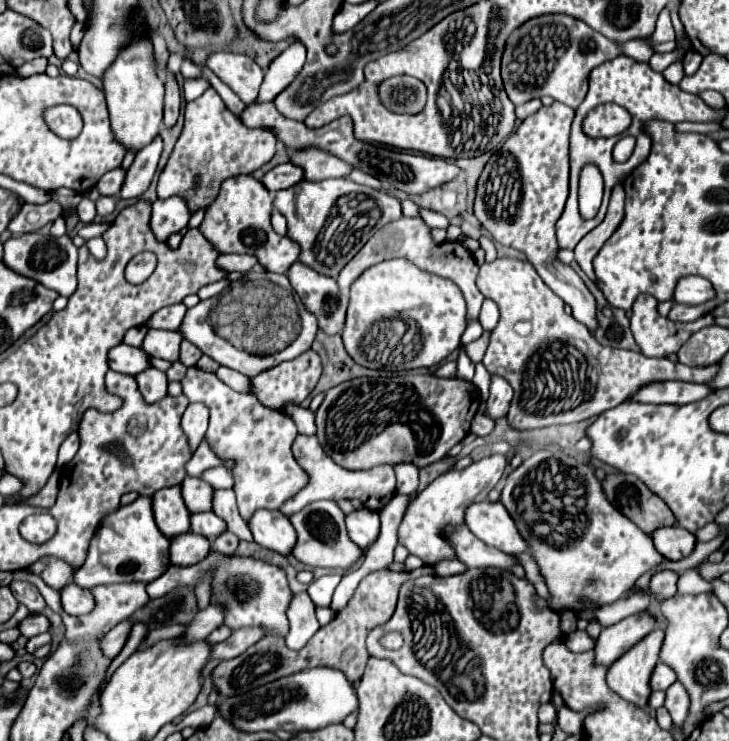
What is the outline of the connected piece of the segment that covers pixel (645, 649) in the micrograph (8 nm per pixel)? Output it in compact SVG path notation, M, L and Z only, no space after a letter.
M655 629L633 649L629 649L607 671L607 685L625 701L645 709L651 695L651 673L659 663L659 649L663 647L663 629Z

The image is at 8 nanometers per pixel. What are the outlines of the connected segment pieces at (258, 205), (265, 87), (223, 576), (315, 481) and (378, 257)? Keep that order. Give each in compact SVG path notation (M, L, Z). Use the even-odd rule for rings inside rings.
M253 175L229 177L223 181L219 197L207 207L205 219L199 225L201 233L221 251L221 253L247 253L255 255L259 263L273 273L285 273L299 257L301 249L289 237L281 237L271 227L271 209L273 197L263 183Z
M293 37L289 47L269 65L257 101L261 103L273 101L275 95L279 95L293 81L293 77L303 67L303 63L305 63L305 45L301 43L301 39Z
M211 553L201 563L191 567L179 567L171 565L167 573L163 573L157 581L149 583L149 597L163 597L171 589L177 587L197 587L205 573L211 573L211 605L219 605L223 609L225 621L223 625L231 631L243 629L243 627L261 627L265 635L279 635L285 637L289 633L289 619L287 619L287 607L293 599L293 593L287 583L287 573L281 567L275 567L271 563L265 563L261 559L253 557L241 557L241 555L225 555L225 553Z
M299 433L295 437L293 455L295 455L297 463L303 465L303 469L307 469L311 479L309 479L309 485L303 489L303 493L299 491L293 499L287 501L287 505L283 503L281 513L285 513L285 515L299 513L309 503L321 501L321 499L335 499L335 501L359 499L363 507L367 507L371 511L381 511L397 495L397 481L395 481L395 473L393 473L391 465L377 465L377 467L367 469L367 471L347 471L347 469L339 467L337 463L333 463L333 459L321 449L315 435L301 435Z
M401 217L399 221L393 221L393 223L385 225L383 229L375 231L375 235L367 241L367 245L343 267L343 271L341 271L339 277L337 277L337 285L339 285L339 287L347 287L347 293L349 293L351 283L353 283L365 269L369 269L371 265L381 263L381 261L385 261L385 259L393 259L393 257L407 257L407 259L413 261L419 269L423 269L423 271L427 271L427 273L435 273L435 275L439 275L439 277L443 277L443 279L453 281L453 283L461 289L461 293L463 293L463 297L465 297L465 303L467 303L467 323L479 319L481 303L483 303L485 297L483 297L483 293L477 289L477 283L475 283L477 273L479 273L479 267L477 267L477 263L475 263L475 259L473 259L473 253L467 251L459 241L455 241L455 243L445 241L445 243L437 245L437 243L431 239L431 235L429 235L429 227L427 227L421 219Z

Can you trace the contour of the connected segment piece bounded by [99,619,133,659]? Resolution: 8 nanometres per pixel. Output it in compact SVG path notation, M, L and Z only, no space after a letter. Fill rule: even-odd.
M127 619L127 621L119 623L115 629L111 629L109 633L105 633L103 641L99 641L99 649L101 649L101 653L103 653L105 657L113 659L113 657L121 651L121 647L123 647L125 641L127 641L127 635L129 635L131 625L133 625L133 621Z

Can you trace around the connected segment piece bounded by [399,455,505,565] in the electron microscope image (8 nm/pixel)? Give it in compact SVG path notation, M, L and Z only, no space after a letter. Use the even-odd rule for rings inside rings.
M491 455L479 461L473 461L469 467L461 471L447 471L439 475L431 485L427 485L417 497L411 499L407 513L399 525L399 543L409 549L411 555L417 555L425 565L435 565L443 559L457 559L453 545L447 541L445 529L465 525L463 513L471 503L487 501L489 491L495 489L499 479L503 477L505 457Z

